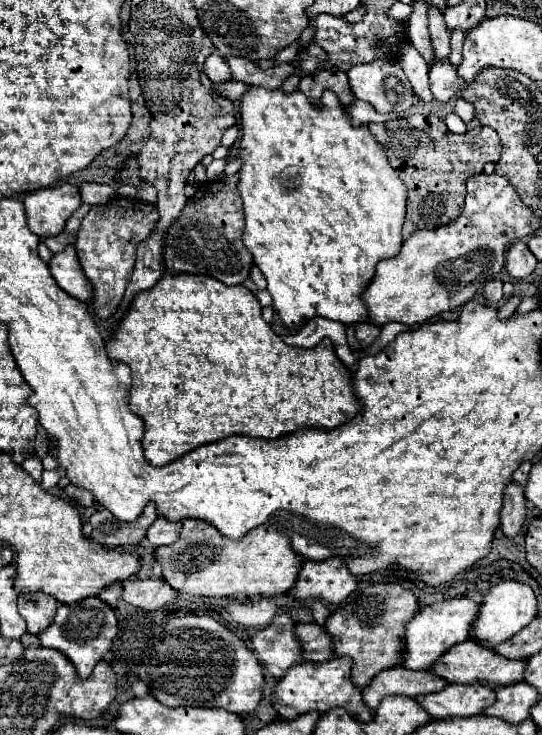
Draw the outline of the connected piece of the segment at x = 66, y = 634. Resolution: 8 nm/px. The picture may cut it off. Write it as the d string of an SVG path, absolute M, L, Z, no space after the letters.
M86 597L76 605L60 605L52 625L38 637L44 647L52 647L64 653L74 663L78 675L86 679L90 677L94 665L104 657L104 653L110 651L116 633L118 633L118 619L114 609L98 597Z

